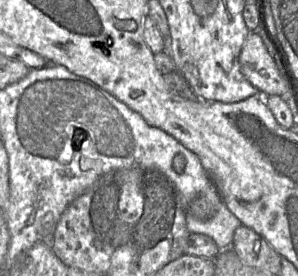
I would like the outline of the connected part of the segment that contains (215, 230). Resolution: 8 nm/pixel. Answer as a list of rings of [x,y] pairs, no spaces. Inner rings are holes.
[[[221,203],[209,220],[199,220],[188,212],[186,215],[188,231],[209,236],[220,250],[231,246],[234,232],[240,225],[240,220],[228,210],[224,203]]]

